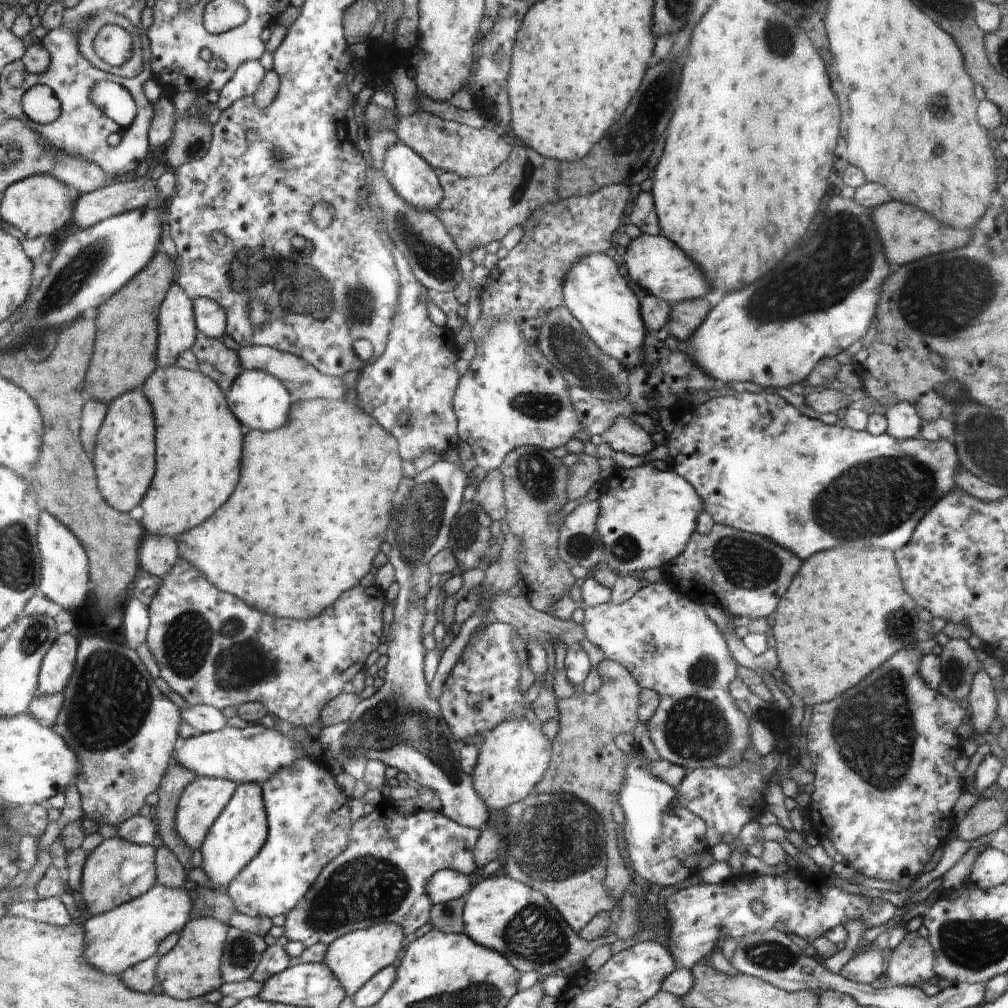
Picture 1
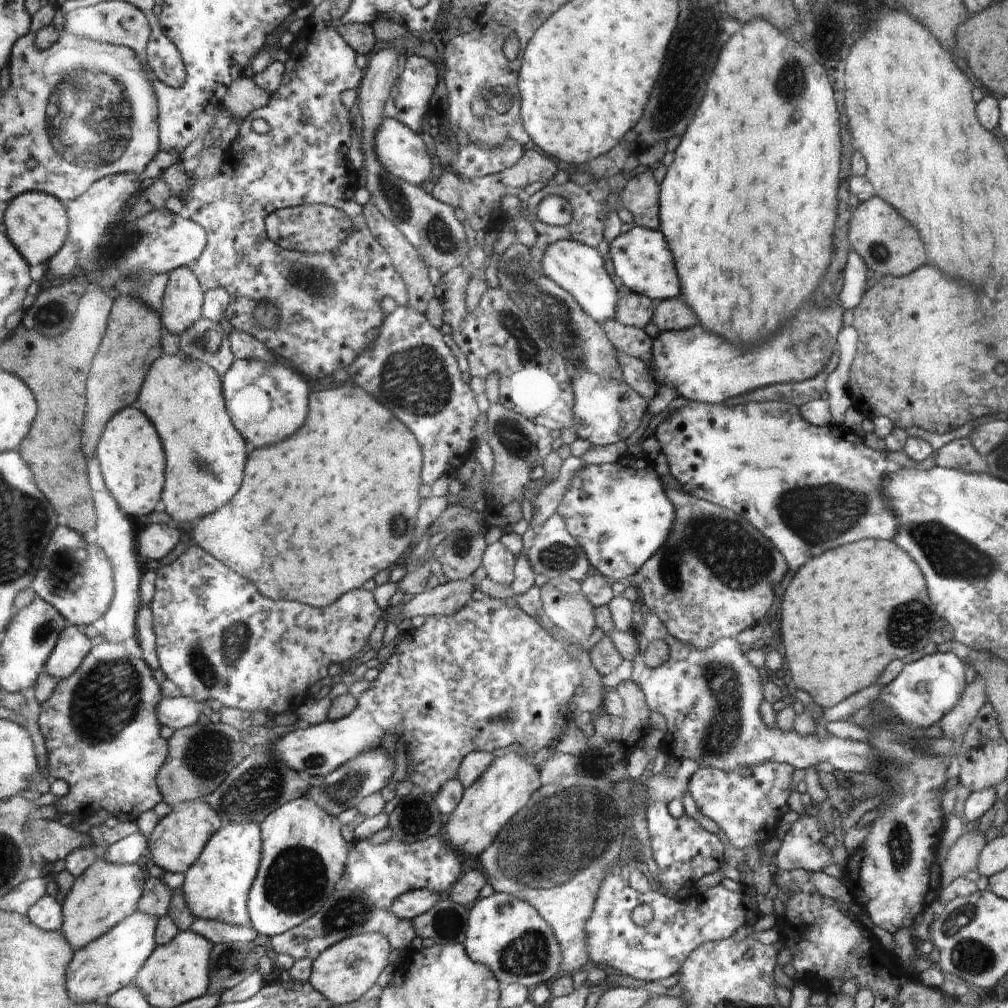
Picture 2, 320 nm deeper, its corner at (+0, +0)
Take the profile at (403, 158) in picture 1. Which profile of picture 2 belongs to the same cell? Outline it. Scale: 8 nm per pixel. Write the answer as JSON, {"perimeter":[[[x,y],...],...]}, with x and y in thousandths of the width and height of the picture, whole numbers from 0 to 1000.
{"perimeter":[[[381,116],[377,125],[373,128],[370,144],[375,159],[393,179],[414,184],[417,181],[421,181],[427,175],[427,171],[429,171],[429,159],[427,159],[427,155],[423,151],[421,139],[417,137],[417,133],[400,124],[398,120],[394,120],[392,117],[386,118],[385,116]]]}

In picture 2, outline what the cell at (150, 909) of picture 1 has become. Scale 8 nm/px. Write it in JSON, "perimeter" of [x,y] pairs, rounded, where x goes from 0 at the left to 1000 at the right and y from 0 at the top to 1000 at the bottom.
{"perimeter":[[[137,904],[120,913],[115,920],[92,933],[87,938],[76,941],[68,956],[64,979],[69,984],[69,992],[75,995],[104,994],[121,979],[135,972],[141,958],[147,954],[148,948],[156,938],[154,923],[156,911]]]}

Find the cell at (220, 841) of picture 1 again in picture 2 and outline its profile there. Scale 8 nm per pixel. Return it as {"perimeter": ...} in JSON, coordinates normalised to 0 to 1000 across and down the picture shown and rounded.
{"perimeter":[[[222,815],[208,830],[198,849],[185,865],[181,880],[185,897],[190,908],[196,912],[220,914],[231,918],[250,919],[245,902],[245,889],[254,871],[259,848],[259,822],[252,816]]]}

